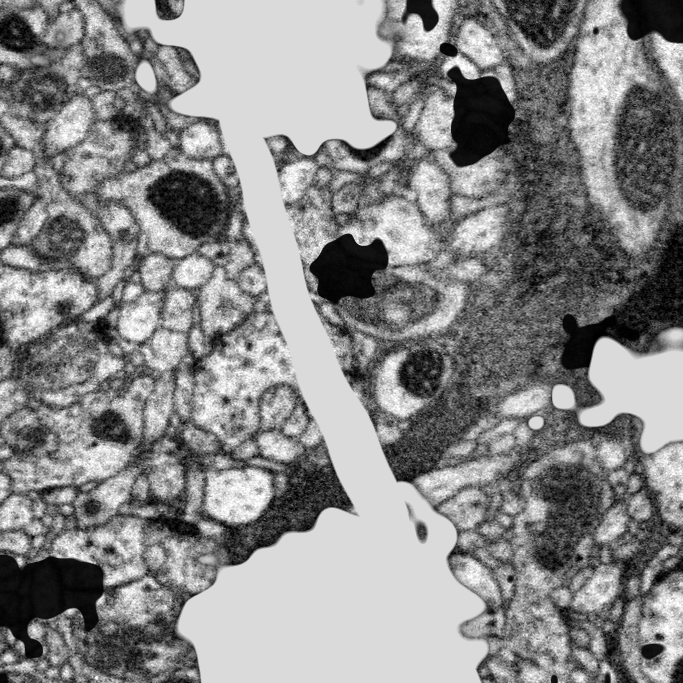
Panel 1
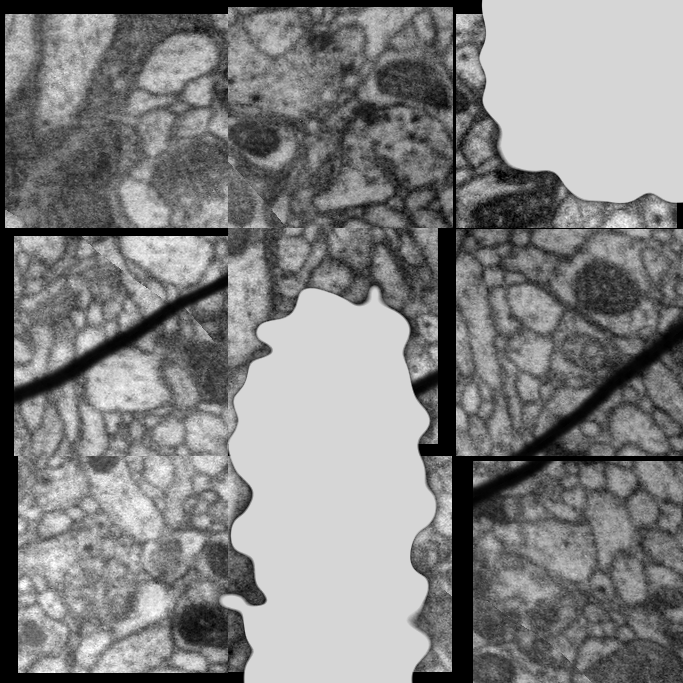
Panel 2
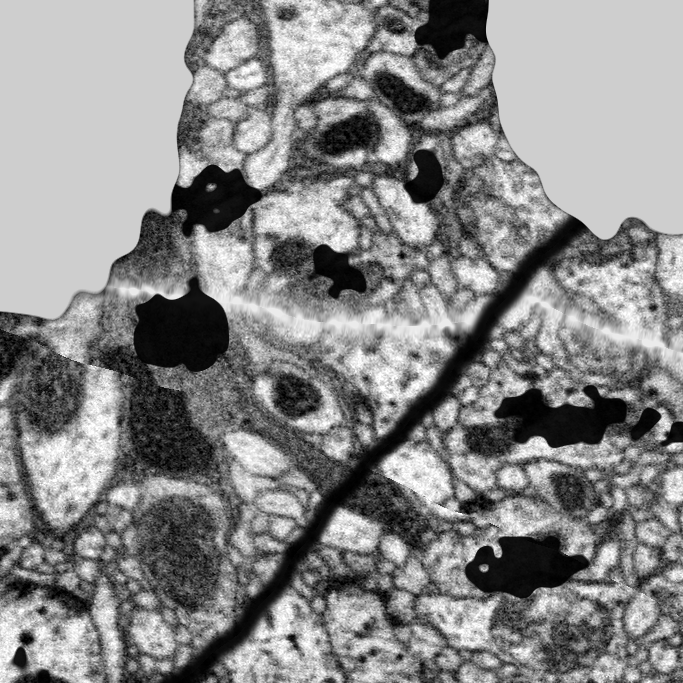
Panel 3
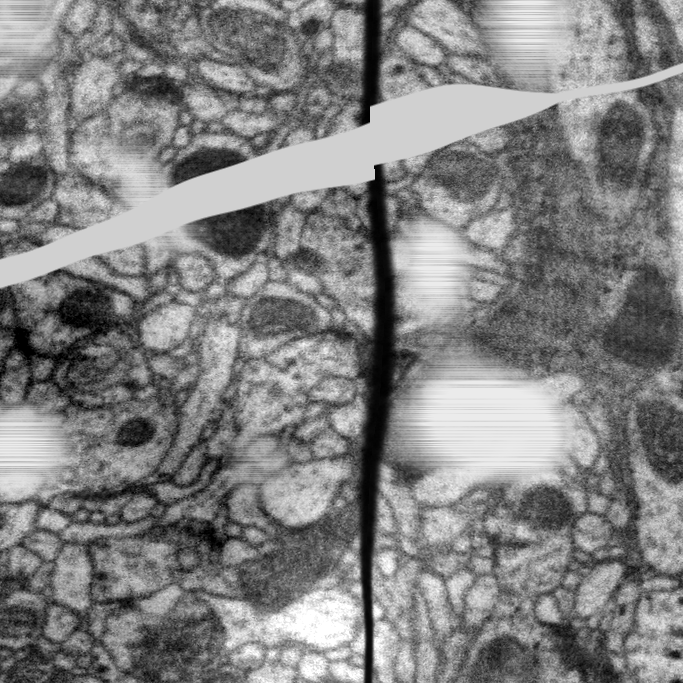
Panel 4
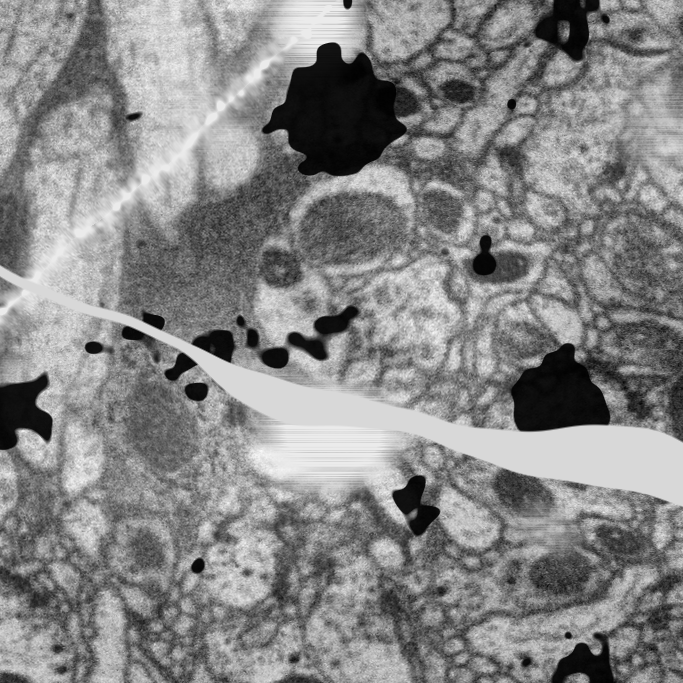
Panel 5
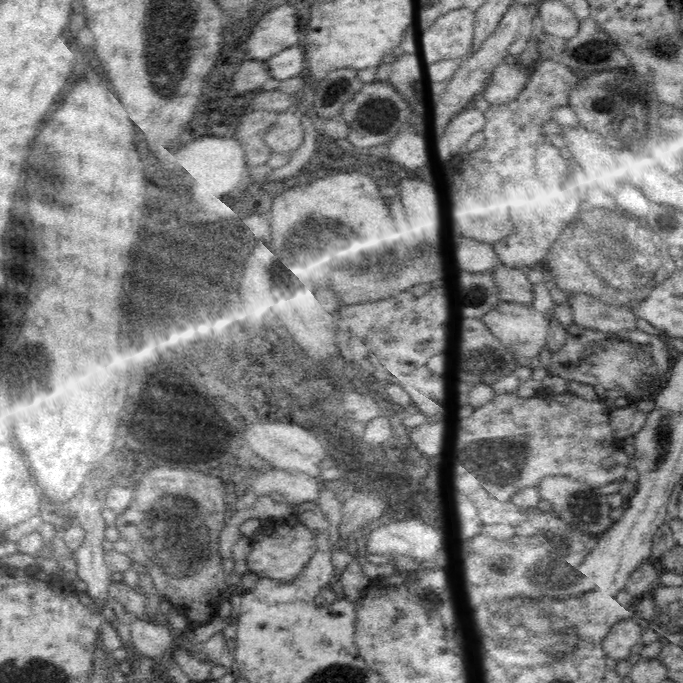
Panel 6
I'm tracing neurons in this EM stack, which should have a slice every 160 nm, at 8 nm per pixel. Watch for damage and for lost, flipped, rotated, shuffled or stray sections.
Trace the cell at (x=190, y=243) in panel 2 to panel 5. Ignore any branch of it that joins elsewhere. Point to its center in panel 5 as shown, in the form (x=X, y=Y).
(x=472, y=526)

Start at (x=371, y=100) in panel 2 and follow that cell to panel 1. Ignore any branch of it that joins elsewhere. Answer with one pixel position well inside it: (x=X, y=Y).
(x=221, y=307)

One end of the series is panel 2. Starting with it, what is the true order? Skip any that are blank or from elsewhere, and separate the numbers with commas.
2, 4, 1, 3, 6, 5

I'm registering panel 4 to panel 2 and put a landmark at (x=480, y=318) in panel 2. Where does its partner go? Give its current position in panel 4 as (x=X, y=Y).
(x=216, y=335)

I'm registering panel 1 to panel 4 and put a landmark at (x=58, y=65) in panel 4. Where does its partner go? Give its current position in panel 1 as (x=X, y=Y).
(x=43, y=81)

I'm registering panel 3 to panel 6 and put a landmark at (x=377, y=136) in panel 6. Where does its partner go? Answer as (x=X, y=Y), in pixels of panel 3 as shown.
(x=364, y=146)

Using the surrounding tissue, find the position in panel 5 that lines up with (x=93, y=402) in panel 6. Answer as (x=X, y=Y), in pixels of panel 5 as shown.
(x=70, y=396)

